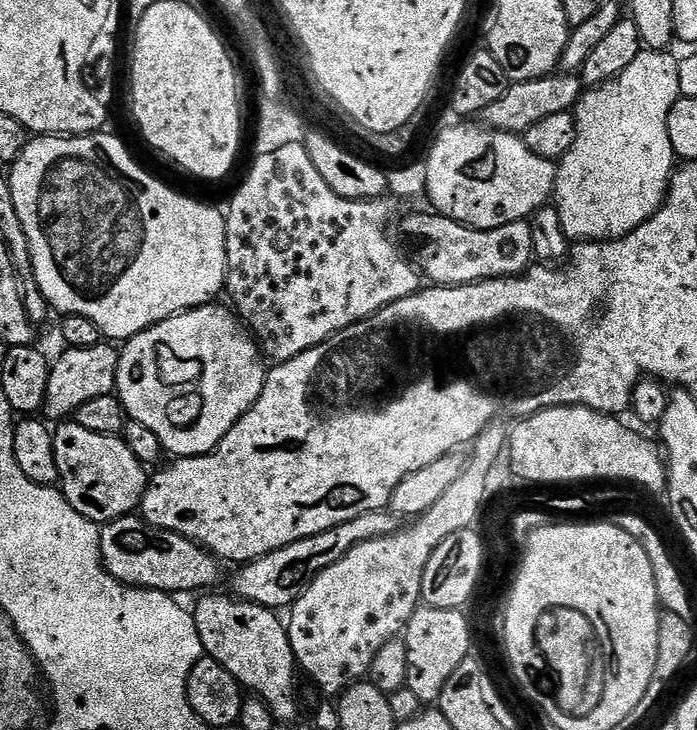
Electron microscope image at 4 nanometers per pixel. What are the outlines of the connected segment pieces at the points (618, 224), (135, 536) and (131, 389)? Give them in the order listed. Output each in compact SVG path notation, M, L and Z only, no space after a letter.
M641 50L638 58L618 74L610 82L599 86L592 86L587 89L580 97L580 103L574 109L576 118L576 137L574 146L565 154L563 160L559 161L556 169L556 191L554 193L554 207L562 218L562 230L567 234L569 241L572 242L603 242L606 240L618 240L622 236L628 236L642 222L649 220L656 211L664 205L664 198L668 194L668 181L671 180L674 171L674 153L670 142L670 130L668 129L668 115L681 98L680 87L678 86L678 66L680 60L672 57L671 51L653 52L651 50Z
M136 514L103 525L100 530L100 545L104 568L115 580L132 588L181 594L180 592L192 592L195 588L211 589L208 587L220 580L221 561L207 548L195 544L182 534L150 526Z
M204 305L171 316L129 339L119 351L115 393L125 415L154 431L165 451L179 459L212 452L252 408L265 385L268 370L255 337L229 307L218 305Z

